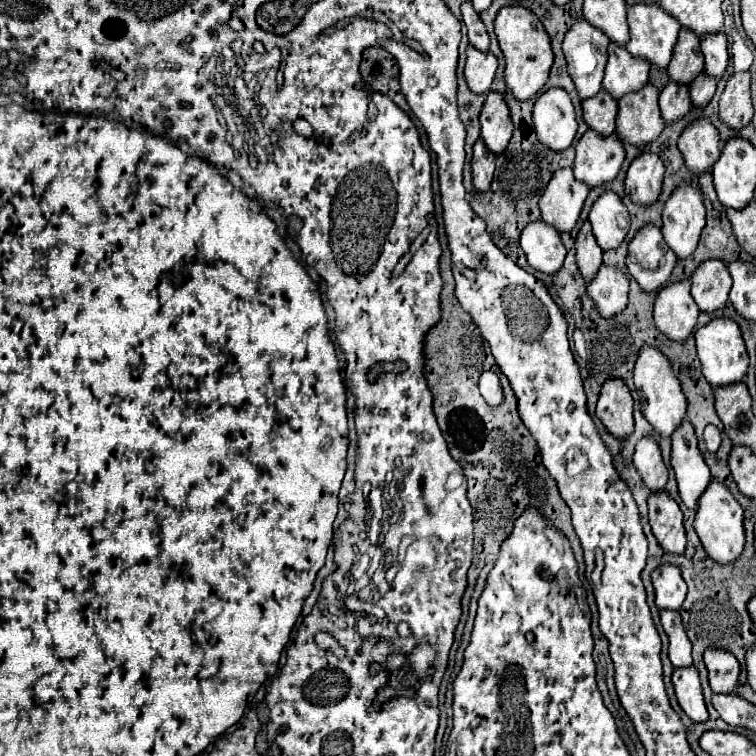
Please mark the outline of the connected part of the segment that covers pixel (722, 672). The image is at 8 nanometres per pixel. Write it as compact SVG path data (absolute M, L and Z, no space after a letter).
M706 648L704 664L708 668L710 686L714 692L734 692L740 676L740 664L730 652L720 648Z

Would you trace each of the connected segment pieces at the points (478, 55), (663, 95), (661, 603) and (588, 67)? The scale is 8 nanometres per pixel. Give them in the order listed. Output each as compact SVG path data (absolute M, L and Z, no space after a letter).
M468 46L466 54L468 54L468 58L466 58L464 74L466 74L468 88L474 94L486 94L490 90L492 80L494 80L498 60L490 50L482 52L482 50L476 50L474 46Z
M668 80L664 90L660 92L660 110L664 120L670 124L676 118L684 116L690 110L690 90L686 84L678 84L674 80Z
M662 564L650 574L654 590L656 590L656 606L660 610L672 608L680 610L680 604L686 596L686 584L680 576L680 568L676 564Z
M576 20L564 36L562 50L566 54L568 74L582 100L602 90L608 44L610 38L586 20Z

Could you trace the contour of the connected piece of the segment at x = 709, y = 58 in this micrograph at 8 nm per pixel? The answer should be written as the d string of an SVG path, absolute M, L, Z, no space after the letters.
M714 32L714 34L700 36L700 46L702 46L702 52L706 56L704 70L714 78L722 78L722 74L728 66L728 40L726 40L726 34L724 32Z

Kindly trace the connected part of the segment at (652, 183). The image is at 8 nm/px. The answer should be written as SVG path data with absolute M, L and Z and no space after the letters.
M642 152L626 172L626 192L638 204L652 204L660 196L664 164L658 154Z

